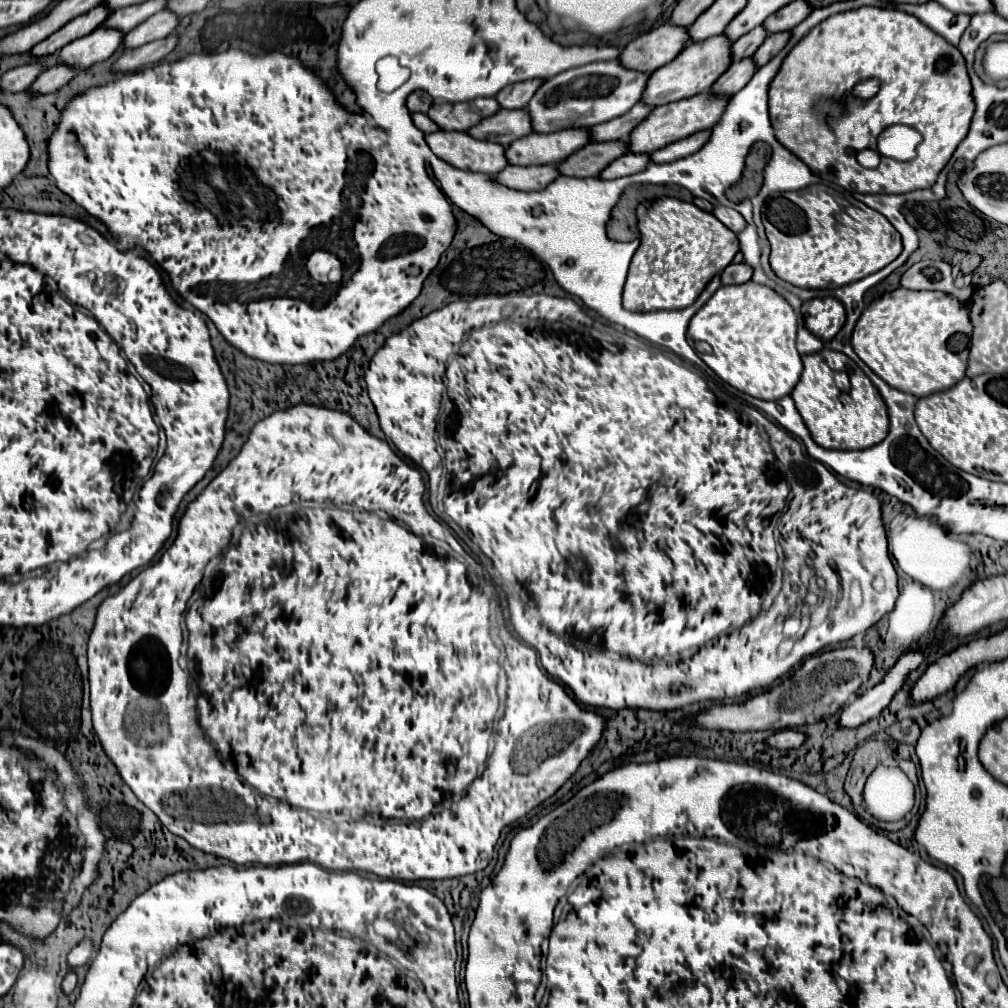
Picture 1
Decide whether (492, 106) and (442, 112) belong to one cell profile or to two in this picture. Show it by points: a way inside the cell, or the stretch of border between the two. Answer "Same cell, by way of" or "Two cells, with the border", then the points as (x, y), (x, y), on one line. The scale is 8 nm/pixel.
Same cell, by way of (464, 124), (444, 121)

